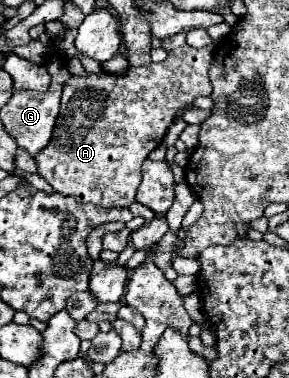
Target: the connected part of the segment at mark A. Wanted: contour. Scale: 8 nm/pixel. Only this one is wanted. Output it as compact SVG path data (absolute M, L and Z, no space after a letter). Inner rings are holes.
M216 43L208 45L208 47L202 47L202 49L194 49L190 45L182 45L182 47L176 47L174 51L168 53L168 59L162 61L162 63L150 63L146 67L130 67L130 71L126 75L92 75L88 73L88 77L72 77L68 79L68 83L64 85L64 93L62 93L62 103L60 103L60 115L56 119L56 129L54 129L54 135L48 143L48 147L44 151L40 151L34 159L38 163L38 175L44 177L56 193L62 193L62 195L70 195L70 197L76 197L78 201L86 201L86 203L94 203L94 205L100 205L100 207L130 207L134 203L134 197L136 197L136 189L140 185L140 177L142 177L142 163L144 159L156 149L162 145L162 139L168 131L168 127L172 125L174 117L178 117L184 109L188 109L194 99L198 97L210 97L212 93L212 87L210 87L210 79L208 79L208 65L212 65L212 51L216 49Z

